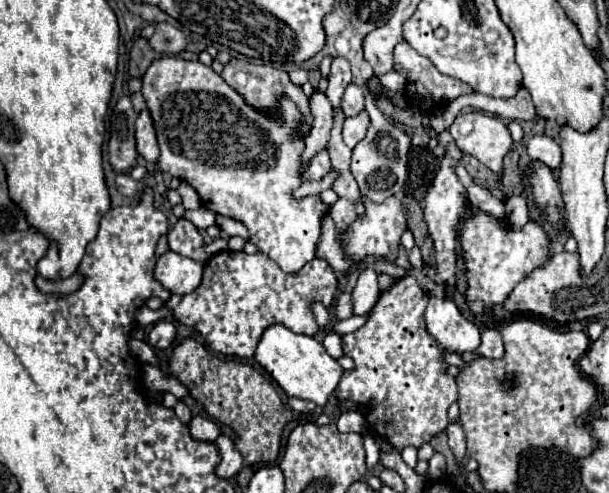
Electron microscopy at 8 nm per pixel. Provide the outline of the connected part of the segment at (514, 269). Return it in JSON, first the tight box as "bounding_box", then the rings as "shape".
{"bounding_box":[459,213,549,317],"shape":[[[477,213],[465,219],[459,239],[463,247],[463,257],[467,261],[469,309],[473,313],[485,313],[489,317],[493,317],[491,309],[495,305],[501,305],[503,299],[507,299],[519,279],[523,279],[523,275],[529,275],[535,267],[539,267],[539,263],[543,263],[543,259],[549,257],[549,239],[543,227],[533,221],[529,221],[523,231],[513,233],[497,217]]]}

